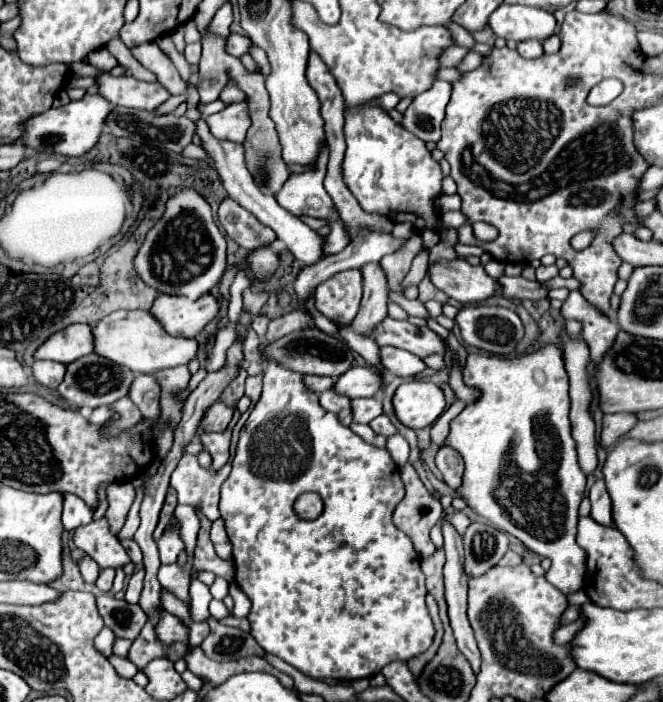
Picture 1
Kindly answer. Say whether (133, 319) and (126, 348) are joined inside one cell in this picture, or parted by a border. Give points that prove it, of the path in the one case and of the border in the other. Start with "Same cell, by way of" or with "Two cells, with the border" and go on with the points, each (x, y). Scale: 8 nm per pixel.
Same cell, by way of (133, 335)

